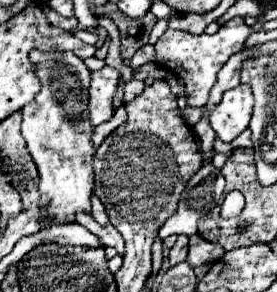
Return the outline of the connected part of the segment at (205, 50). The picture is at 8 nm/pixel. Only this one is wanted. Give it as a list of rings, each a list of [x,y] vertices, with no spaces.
[[[232,18],[226,24],[220,26],[220,30],[214,36],[208,34],[188,34],[182,30],[166,30],[160,40],[156,42],[156,62],[166,66],[168,70],[174,70],[186,84],[184,96],[190,108],[202,108],[208,102],[210,90],[216,82],[216,74],[220,66],[236,52],[240,46],[244,46],[246,38],[252,34],[252,26],[244,22],[244,18]]]

